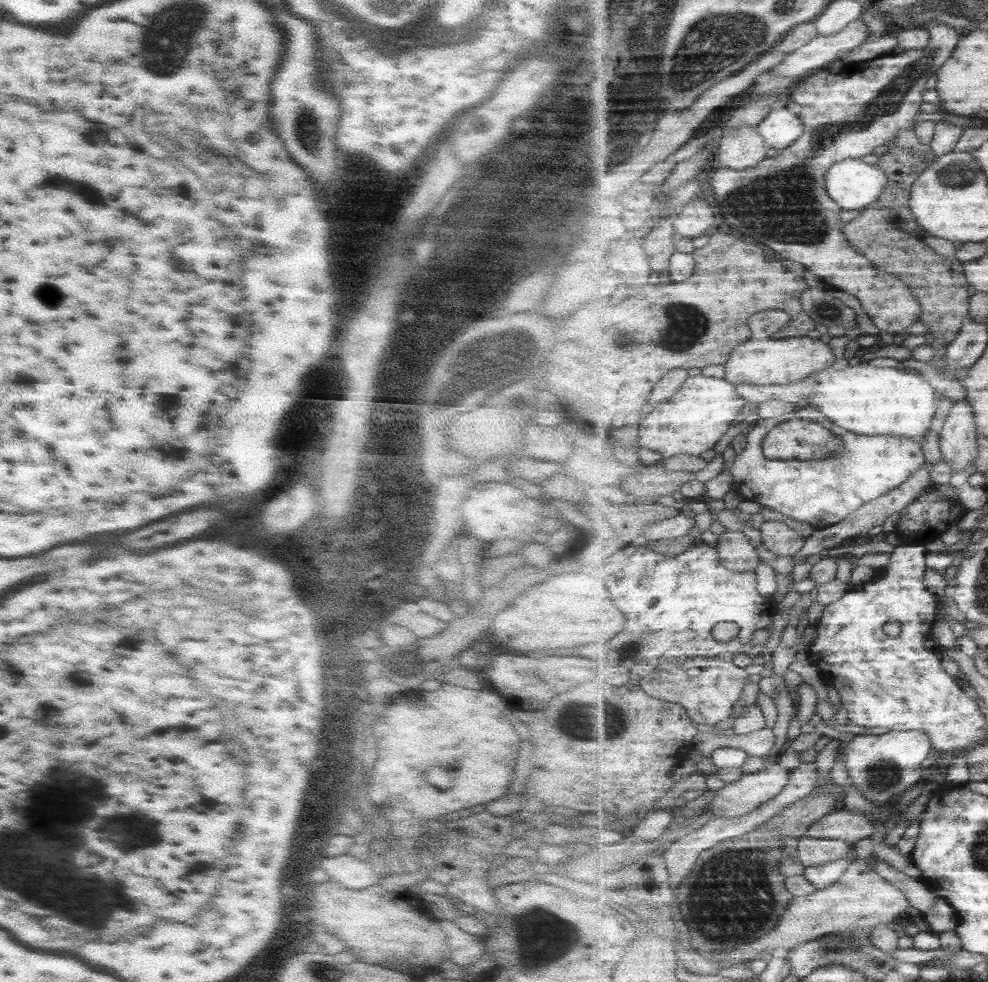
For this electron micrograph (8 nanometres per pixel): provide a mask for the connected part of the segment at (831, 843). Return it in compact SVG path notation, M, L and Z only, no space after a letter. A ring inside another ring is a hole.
M804 836L798 846L798 859L808 867L817 867L826 863L846 858L855 850L852 843L844 840L824 840Z

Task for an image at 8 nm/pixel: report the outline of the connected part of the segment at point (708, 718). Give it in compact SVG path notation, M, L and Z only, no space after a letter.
M720 657L690 658L688 661L686 663L658 667L646 678L639 679L638 683L648 694L671 703L681 704L684 708L689 709L690 716L693 717L694 722L716 727L722 721L730 719L730 715L734 715L734 707L740 702L746 690L746 685L750 683L750 674L743 667L737 666L734 660L725 661Z

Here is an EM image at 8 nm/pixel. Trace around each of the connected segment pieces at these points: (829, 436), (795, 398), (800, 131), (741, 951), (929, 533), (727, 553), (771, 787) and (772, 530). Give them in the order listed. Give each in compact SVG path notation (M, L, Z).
M794 419L773 425L766 436L765 455L770 460L817 460L836 458L842 436L808 419Z
M870 357L864 362L854 366L848 365L843 369L830 367L822 372L816 372L808 376L804 382L792 382L792 384L774 385L736 385L738 394L744 396L747 402L762 404L774 398L789 403L800 402L804 398L808 399L809 404L814 404L828 418L832 419L838 426L850 430L850 432L861 433L866 436L906 436L912 440L920 441L920 438L928 436L932 426L938 422L936 412L938 412L938 395L934 386L928 382L920 372L900 370L896 367L886 368L882 365L874 364Z
M774 108L758 129L772 148L790 148L805 133L806 125L799 111Z
M872 853L864 860L858 858L852 862L846 874L834 886L818 889L810 896L796 897L788 911L782 915L780 923L768 935L752 941L752 944L728 949L726 954L730 956L730 960L734 960L736 964L749 964L746 960L750 962L771 957L778 948L786 948L790 951L804 942L820 940L830 934L856 928L875 928L881 924L888 925L890 922L897 921L900 914L908 913L912 902L908 900L906 892L902 892L897 885L886 880L876 869L870 869L869 859L873 857Z
M938 486L928 488L922 496L918 496L908 508L905 508L904 512L901 512L896 534L893 536L897 542L924 546L940 539L948 529L959 524L966 514L967 508L960 500L942 496L938 489L940 489Z
M726 531L721 535L717 550L724 565L734 571L756 571L763 560L758 554L758 548L743 532Z
M776 759L771 760L763 769L746 773L738 781L728 783L721 789L718 789L716 795L712 797L709 810L705 812L714 814L715 818L740 818L740 816L744 816L744 814L750 814L750 812L754 812L756 808L760 808L763 804L769 803L772 799L776 799L778 795L782 794L782 791L784 791L788 783L790 783L790 777L792 777L791 770L781 766Z
M766 521L760 531L765 548L778 556L796 557L805 548L808 540L800 532L780 521Z

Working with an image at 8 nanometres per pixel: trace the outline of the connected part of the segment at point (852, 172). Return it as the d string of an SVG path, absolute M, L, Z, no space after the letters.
M844 160L828 171L828 192L844 210L863 210L878 202L889 177L880 166L862 160Z

